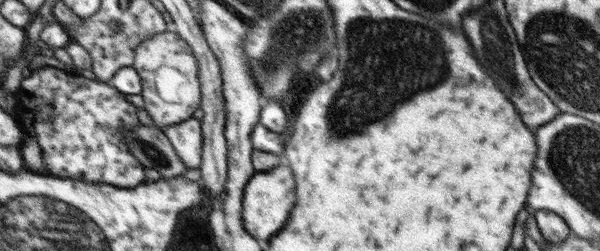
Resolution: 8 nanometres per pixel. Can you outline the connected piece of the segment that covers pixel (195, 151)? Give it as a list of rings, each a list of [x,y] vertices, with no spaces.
[[[192,117],[180,124],[165,126],[160,130],[168,137],[179,159],[188,169],[199,168],[203,151],[203,134],[199,119]]]

